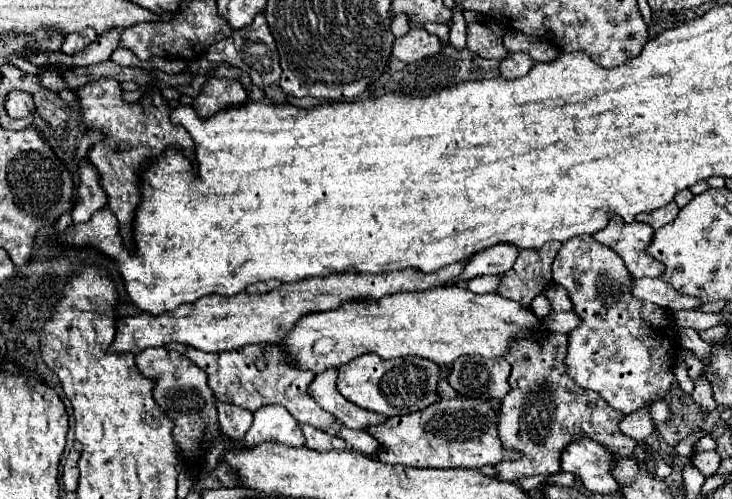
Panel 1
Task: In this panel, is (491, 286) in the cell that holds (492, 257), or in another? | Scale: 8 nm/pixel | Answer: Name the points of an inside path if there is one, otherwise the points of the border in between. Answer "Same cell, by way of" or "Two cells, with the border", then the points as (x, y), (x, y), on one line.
Two cells, with the border (465, 284), (469, 280), (472, 280), (477, 276), (499, 276)

